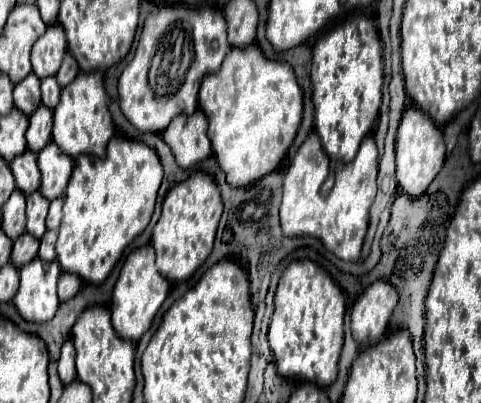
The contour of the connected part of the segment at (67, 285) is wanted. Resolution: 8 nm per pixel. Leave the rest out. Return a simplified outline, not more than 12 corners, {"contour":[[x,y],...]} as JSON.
{"contour":[[64,272],[58,280],[58,298],[66,302],[74,298],[82,280]]}

